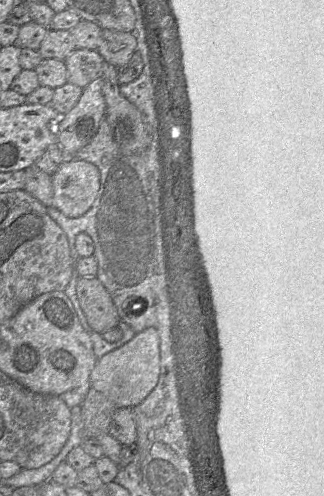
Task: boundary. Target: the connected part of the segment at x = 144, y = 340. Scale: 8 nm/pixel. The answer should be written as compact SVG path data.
M150 327L136 333L120 348L97 359L89 382L93 389L102 393L116 408L133 408L140 404L156 386L159 368L159 335L156 329Z

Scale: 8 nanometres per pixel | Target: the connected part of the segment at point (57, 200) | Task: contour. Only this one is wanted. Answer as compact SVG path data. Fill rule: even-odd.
M66 158L51 180L52 206L70 218L85 214L93 205L100 188L97 167L81 159Z

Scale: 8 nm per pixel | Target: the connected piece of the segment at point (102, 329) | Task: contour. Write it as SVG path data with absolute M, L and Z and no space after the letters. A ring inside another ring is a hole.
M80 278L76 285L76 294L93 332L103 334L111 329L119 329L120 323L124 323L109 293L97 278Z

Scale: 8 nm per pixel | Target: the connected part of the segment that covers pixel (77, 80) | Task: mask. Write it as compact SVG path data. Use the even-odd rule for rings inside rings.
M75 49L64 59L68 82L85 88L100 76L103 61L96 50Z

